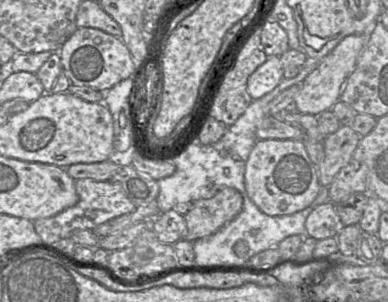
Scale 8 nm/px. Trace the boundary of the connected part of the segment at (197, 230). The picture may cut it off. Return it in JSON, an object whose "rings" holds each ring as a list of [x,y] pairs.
{"rings":[[[230,187],[218,191],[210,199],[194,202],[184,216],[186,231],[183,239],[194,242],[215,233],[232,221],[242,211],[242,207],[242,195]]]}

